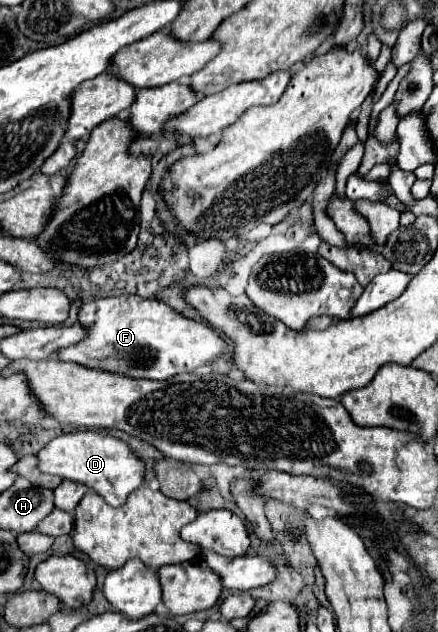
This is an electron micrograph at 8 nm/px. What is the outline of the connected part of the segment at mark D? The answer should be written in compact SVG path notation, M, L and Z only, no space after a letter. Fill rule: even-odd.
M72 432L50 440L38 452L38 470L42 474L60 476L62 480L84 484L88 490L102 496L110 506L122 506L126 496L142 484L144 464L130 452L130 448L108 434Z

